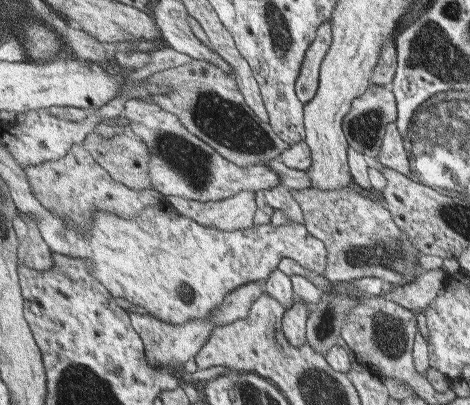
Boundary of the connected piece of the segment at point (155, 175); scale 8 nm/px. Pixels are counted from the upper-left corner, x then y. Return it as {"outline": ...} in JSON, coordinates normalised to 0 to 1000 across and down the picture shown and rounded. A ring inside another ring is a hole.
{"outline":[[[315,244],[270,247],[262,281],[277,296],[272,326],[315,353],[323,388],[317,427],[326,464],[353,486],[391,486],[419,494],[421,504],[438,504],[496,489],[517,469],[540,477],[600,454],[598,435],[583,415],[557,405],[523,412],[498,405],[402,326],[374,281]]]}

